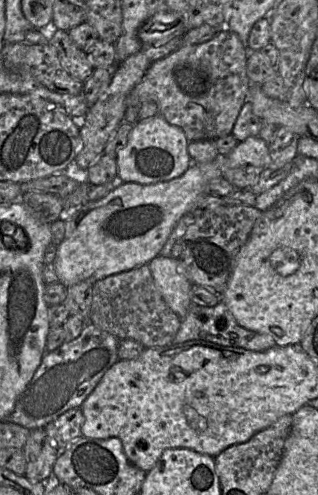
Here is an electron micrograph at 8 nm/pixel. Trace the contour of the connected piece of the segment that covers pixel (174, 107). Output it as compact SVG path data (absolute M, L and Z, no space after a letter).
M227 27L209 41L186 45L182 44L166 57L156 60L148 67L142 80L133 88L127 98L128 106L140 106L144 102L157 104L158 114L171 125L180 127L190 141L215 140L232 133L243 104L248 101L251 81L247 75L249 50L240 37Z

